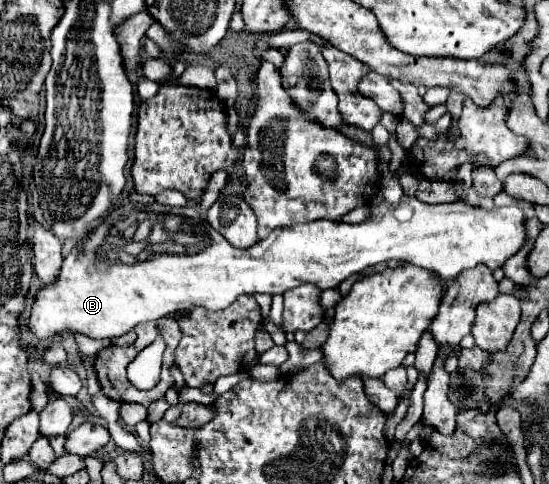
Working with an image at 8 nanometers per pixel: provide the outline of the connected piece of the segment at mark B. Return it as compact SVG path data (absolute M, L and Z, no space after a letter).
M404 194L396 208L390 202L372 206L370 216L360 224L314 220L292 228L272 230L268 238L244 250L230 246L222 238L222 234L212 232L212 244L196 256L156 254L152 260L136 262L132 266L98 258L94 256L94 252L72 252L64 258L56 284L52 284L50 288L46 286L38 292L28 324L32 334L46 342L50 342L60 332L80 332L88 338L114 338L130 332L134 326L146 320L158 320L174 312L188 312L196 306L224 310L242 294L284 294L286 290L292 290L306 282L316 284L320 290L336 288L348 276L388 260L412 262L426 270L434 270L444 282L448 282L454 280L462 270L474 268L478 264L484 264L490 270L502 268L510 256L522 250L526 238L526 216L518 206L482 208L470 206L464 200L456 200L450 204L424 204L418 198Z

